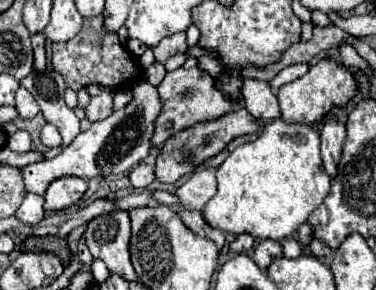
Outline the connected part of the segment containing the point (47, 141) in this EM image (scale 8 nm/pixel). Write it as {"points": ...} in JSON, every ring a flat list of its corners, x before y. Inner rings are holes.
{"points":[[46,124,46,126,42,128,42,132,40,132,40,140,42,140,42,144,48,146,48,148,52,148,52,146,60,146,60,144,62,144,60,132,58,132,58,128,56,128,54,124]]}

